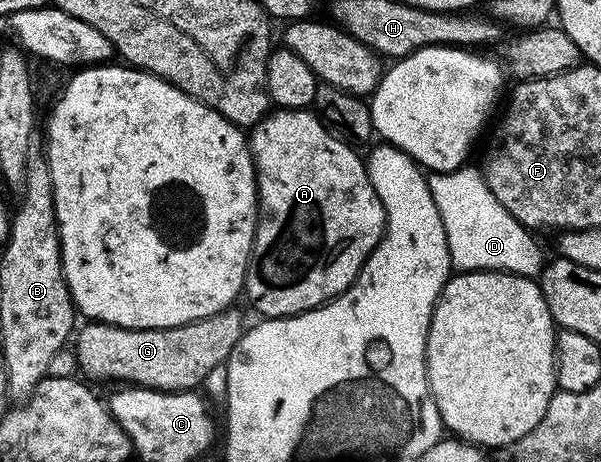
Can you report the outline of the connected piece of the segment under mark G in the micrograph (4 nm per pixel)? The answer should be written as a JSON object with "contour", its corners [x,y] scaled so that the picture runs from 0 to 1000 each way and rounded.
{"contour":[[[391,671],[363,673],[339,690],[275,712],[215,712],[180,699],[145,695],[130,710],[121,734],[125,777],[131,784],[133,799],[140,803],[136,810],[146,823],[186,820],[191,833],[246,838],[256,846],[323,846],[343,831],[348,807],[354,807],[354,799],[376,788],[394,738],[404,727],[408,714],[404,682]]]}

